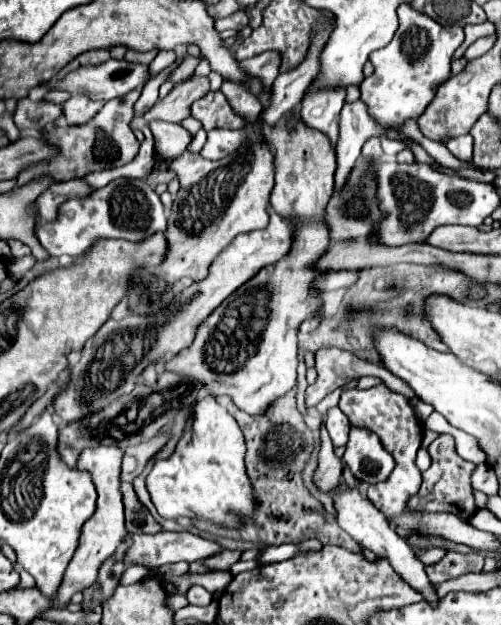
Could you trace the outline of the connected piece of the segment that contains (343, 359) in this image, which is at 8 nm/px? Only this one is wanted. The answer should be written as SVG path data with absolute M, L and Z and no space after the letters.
M321 348L315 354L315 366L317 366L317 382L307 386L305 390L305 406L313 408L317 406L325 394L333 392L335 388L345 386L357 376L369 376L373 372L371 362L365 362L357 358L351 352L345 352L341 348Z

